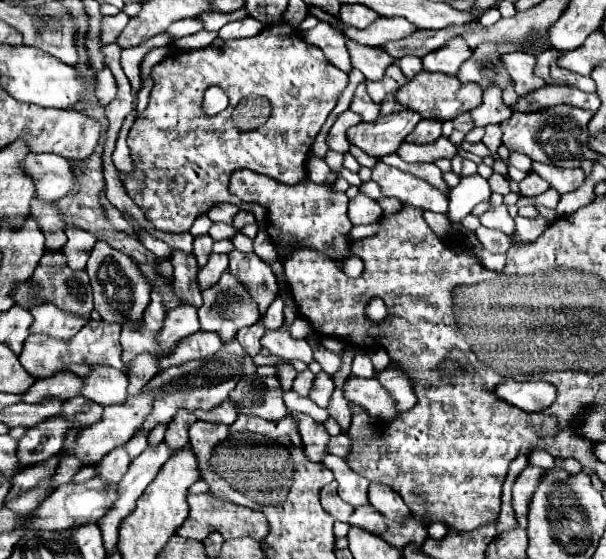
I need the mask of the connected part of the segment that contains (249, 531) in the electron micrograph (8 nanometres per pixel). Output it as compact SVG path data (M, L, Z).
M209 493L193 495L193 497L191 497L189 519L185 519L185 523L177 529L177 535L185 537L185 539L204 541L208 536L208 528L211 529L211 531L221 533L223 539L237 539L237 537L247 537L247 535L249 535L249 537L261 541L261 539L269 533L267 517L265 517L261 511L253 511L253 509L249 509L249 507L231 503L231 501L211 497Z

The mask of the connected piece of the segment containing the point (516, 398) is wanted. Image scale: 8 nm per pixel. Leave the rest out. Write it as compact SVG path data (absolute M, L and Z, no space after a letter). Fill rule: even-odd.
M509 381L497 387L497 395L501 395L505 401L513 403L515 407L521 407L523 411L545 411L549 405L553 405L557 397L557 389L547 381Z

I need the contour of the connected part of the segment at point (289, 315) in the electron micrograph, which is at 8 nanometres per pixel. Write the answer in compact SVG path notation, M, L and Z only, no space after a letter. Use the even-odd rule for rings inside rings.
M286 305L284 308L285 321L281 329L277 331L267 331L261 339L261 345L271 353L277 355L285 361L303 361L303 363L311 363L313 361L313 351L307 345L305 339L293 339L289 335L289 330L296 318L293 307Z

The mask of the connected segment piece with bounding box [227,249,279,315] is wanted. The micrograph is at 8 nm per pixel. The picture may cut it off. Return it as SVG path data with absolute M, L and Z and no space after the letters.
M233 249L229 253L229 273L237 277L253 301L259 305L261 315L265 315L267 307L275 301L279 287L271 267L261 260L255 253L247 253L241 257L241 252Z

